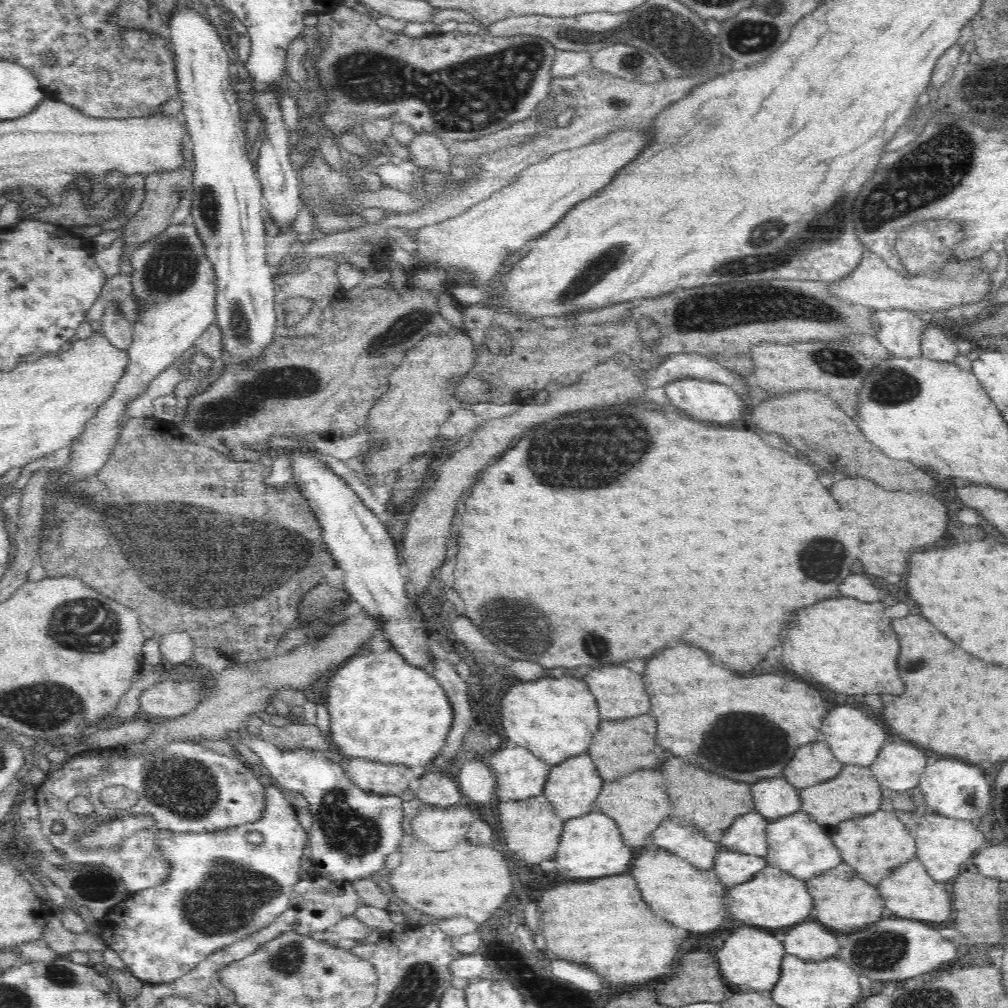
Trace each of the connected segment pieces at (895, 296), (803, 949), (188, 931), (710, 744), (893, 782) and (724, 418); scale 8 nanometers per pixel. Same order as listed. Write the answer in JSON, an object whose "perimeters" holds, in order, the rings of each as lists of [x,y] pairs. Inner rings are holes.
{"perimeters":[[[[870,250],[863,254],[860,264],[842,280],[829,283],[829,293],[849,304],[859,304],[876,310],[907,308],[908,310],[945,311],[953,306],[975,303],[988,294],[990,274],[978,267],[979,258],[960,259],[942,272],[932,274],[902,276]]],[[[802,922],[786,932],[782,940],[785,952],[804,960],[826,960],[836,955],[840,944],[832,932],[818,922]]],[[[276,784],[265,786],[264,791],[265,807],[262,816],[250,823],[241,824],[231,827],[230,829],[222,829],[218,831],[199,832],[199,833],[184,833],[177,831],[169,831],[158,829],[156,831],[155,844],[160,850],[160,856],[170,865],[170,874],[162,884],[136,892],[121,904],[114,906],[106,917],[100,921],[101,935],[100,938],[107,945],[108,949],[114,950],[124,961],[129,971],[145,983],[166,983],[176,980],[179,976],[186,974],[192,970],[198,963],[210,957],[214,952],[222,951],[225,947],[230,947],[232,944],[247,938],[252,932],[260,930],[265,926],[273,924],[276,918],[285,912],[290,907],[291,895],[293,887],[302,880],[300,876],[300,864],[302,864],[302,855],[307,854],[309,836],[298,817],[296,817],[295,808],[286,800],[284,794],[280,791],[280,787]],[[251,832],[260,832],[263,837],[262,843],[253,845],[246,840],[246,836]]],[[[678,644],[674,648],[664,650],[658,658],[654,658],[654,660],[648,662],[646,672],[644,672],[644,684],[646,684],[646,692],[650,696],[650,702],[652,702],[652,716],[658,722],[658,744],[662,748],[670,750],[674,756],[680,756],[682,760],[686,760],[690,764],[696,764],[698,768],[704,768],[708,772],[714,772],[718,776],[726,776],[726,778],[732,778],[732,780],[738,780],[738,782],[748,782],[750,785],[758,782],[760,779],[782,777],[784,768],[790,763],[792,756],[796,754],[796,750],[802,744],[810,744],[810,742],[817,741],[816,736],[818,736],[818,728],[820,728],[820,704],[822,704],[822,696],[820,696],[820,692],[816,692],[806,682],[792,682],[792,680],[786,680],[780,674],[762,674],[762,676],[756,676],[756,678],[734,676],[734,674],[726,672],[722,666],[714,664],[704,650],[690,648],[686,644]]],[[[886,742],[878,760],[870,768],[882,787],[904,792],[920,784],[921,774],[926,768],[926,756],[916,746]]],[[[679,378],[664,385],[663,388],[668,395],[670,406],[674,406],[677,410],[684,410],[688,414],[694,414],[692,418],[696,418],[696,420],[710,420],[710,422],[718,422],[718,424],[728,424],[728,422],[742,416],[742,408],[744,408],[742,400],[745,400],[745,395],[740,394],[736,388],[730,390],[732,387],[728,385],[697,378]]]]}

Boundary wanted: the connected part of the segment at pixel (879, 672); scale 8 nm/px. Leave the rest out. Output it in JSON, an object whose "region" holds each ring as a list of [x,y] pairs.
{"region":[[[834,598],[802,608],[796,612],[796,622],[790,628],[790,638],[784,642],[784,664],[802,680],[816,680],[842,694],[902,694],[904,682],[900,680],[896,670],[900,646],[890,620],[884,614],[886,612],[880,602],[864,604],[854,598]]]}

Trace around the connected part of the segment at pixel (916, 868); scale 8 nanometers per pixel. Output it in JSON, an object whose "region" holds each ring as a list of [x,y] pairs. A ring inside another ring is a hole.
{"region":[[[916,857],[906,864],[898,866],[886,880],[880,882],[878,890],[880,890],[882,898],[886,900],[886,908],[894,916],[912,918],[912,920],[920,920],[920,922],[944,922],[946,918],[951,918],[950,914],[954,914],[946,884],[934,882],[928,876],[928,872],[924,870],[922,862],[916,860]]]}

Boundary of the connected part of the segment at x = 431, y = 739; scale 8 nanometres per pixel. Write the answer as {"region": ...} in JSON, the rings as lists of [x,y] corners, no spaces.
{"region":[[[396,649],[354,655],[326,679],[325,705],[330,714],[330,739],[346,759],[361,758],[409,767],[427,765],[444,748],[454,714],[444,688],[429,672],[410,665]]]}

